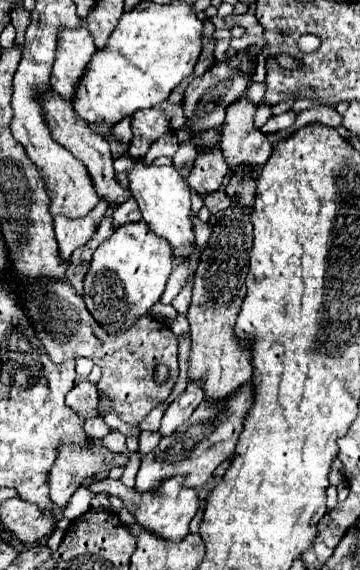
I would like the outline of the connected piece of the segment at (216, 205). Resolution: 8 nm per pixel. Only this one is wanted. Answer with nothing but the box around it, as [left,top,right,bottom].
[204,191,233,225]

